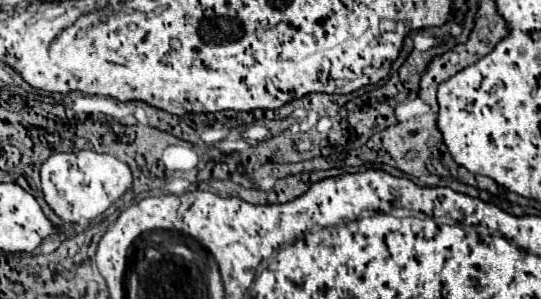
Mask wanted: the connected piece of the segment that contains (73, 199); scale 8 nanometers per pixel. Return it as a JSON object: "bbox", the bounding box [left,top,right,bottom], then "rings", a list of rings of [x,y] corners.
{"bbox":[40,151,132,223],"rings":[[[96,151],[54,153],[44,161],[40,179],[46,203],[66,223],[78,223],[82,219],[94,219],[102,215],[132,187],[130,167],[112,155]]]}

